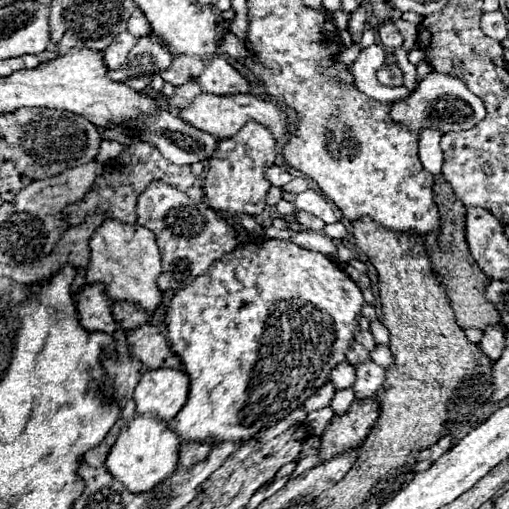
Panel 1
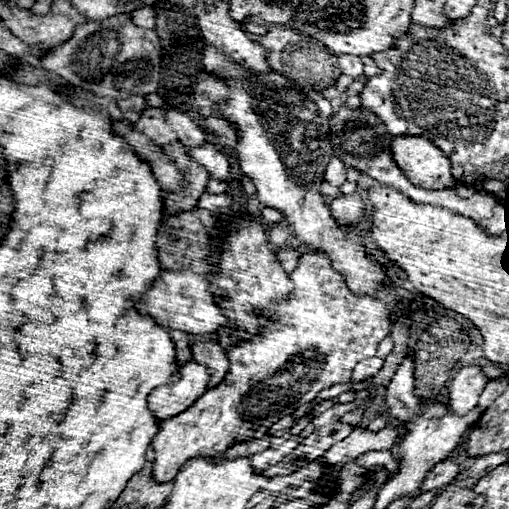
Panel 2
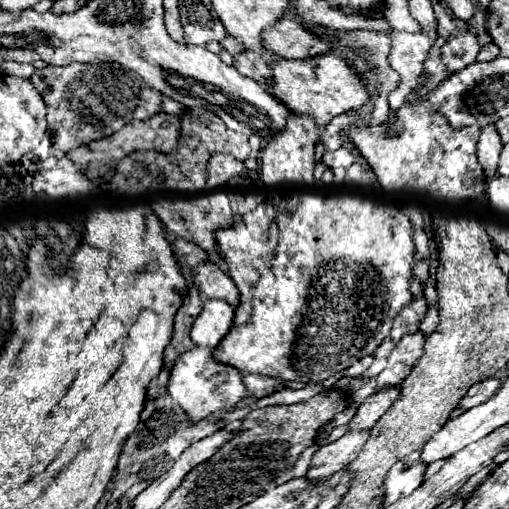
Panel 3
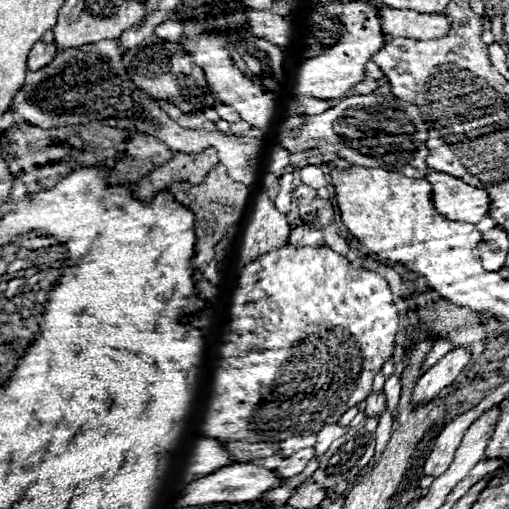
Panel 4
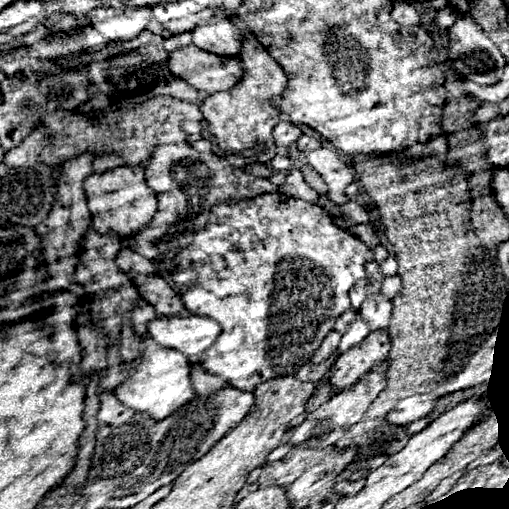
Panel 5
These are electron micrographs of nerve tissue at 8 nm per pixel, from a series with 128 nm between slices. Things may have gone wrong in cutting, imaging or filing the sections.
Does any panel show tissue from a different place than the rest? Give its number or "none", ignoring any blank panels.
none

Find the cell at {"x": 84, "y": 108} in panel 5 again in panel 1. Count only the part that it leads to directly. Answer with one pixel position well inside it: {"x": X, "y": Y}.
{"x": 109, "y": 151}

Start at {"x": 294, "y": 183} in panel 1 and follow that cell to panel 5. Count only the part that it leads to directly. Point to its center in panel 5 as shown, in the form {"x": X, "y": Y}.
{"x": 306, "y": 144}

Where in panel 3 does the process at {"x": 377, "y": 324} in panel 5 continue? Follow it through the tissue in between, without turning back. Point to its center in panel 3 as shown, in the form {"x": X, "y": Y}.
{"x": 407, "y": 350}

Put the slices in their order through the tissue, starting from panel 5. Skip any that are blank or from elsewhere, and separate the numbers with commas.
5, 1, 3, 4, 2

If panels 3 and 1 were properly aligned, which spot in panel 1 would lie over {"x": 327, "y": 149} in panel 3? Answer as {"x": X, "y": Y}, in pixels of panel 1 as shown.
{"x": 279, "y": 173}

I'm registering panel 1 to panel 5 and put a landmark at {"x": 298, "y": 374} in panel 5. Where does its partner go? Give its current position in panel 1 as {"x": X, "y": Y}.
{"x": 290, "y": 413}

